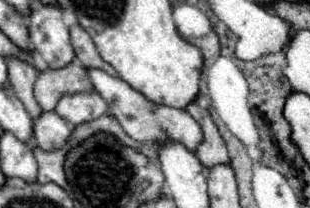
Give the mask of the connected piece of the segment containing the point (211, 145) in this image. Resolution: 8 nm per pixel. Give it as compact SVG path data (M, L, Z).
M197 103L187 105L185 111L199 123L199 127L203 131L203 141L199 143L199 149L195 149L199 161L205 167L213 167L213 165L219 165L219 163L227 163L229 161L229 155L227 155L225 141L219 135L219 131L217 131L217 127L215 127L209 111L203 109L203 107L199 107Z

